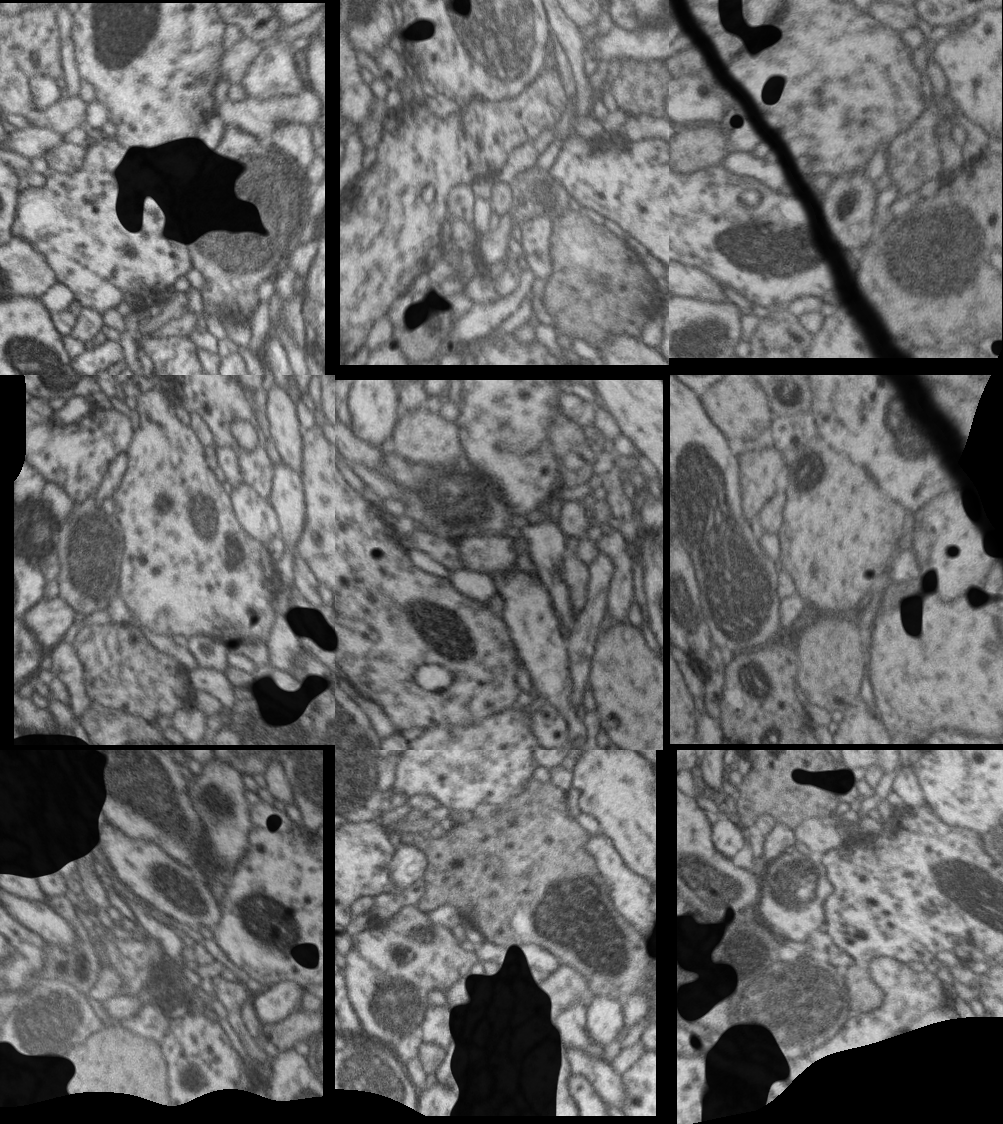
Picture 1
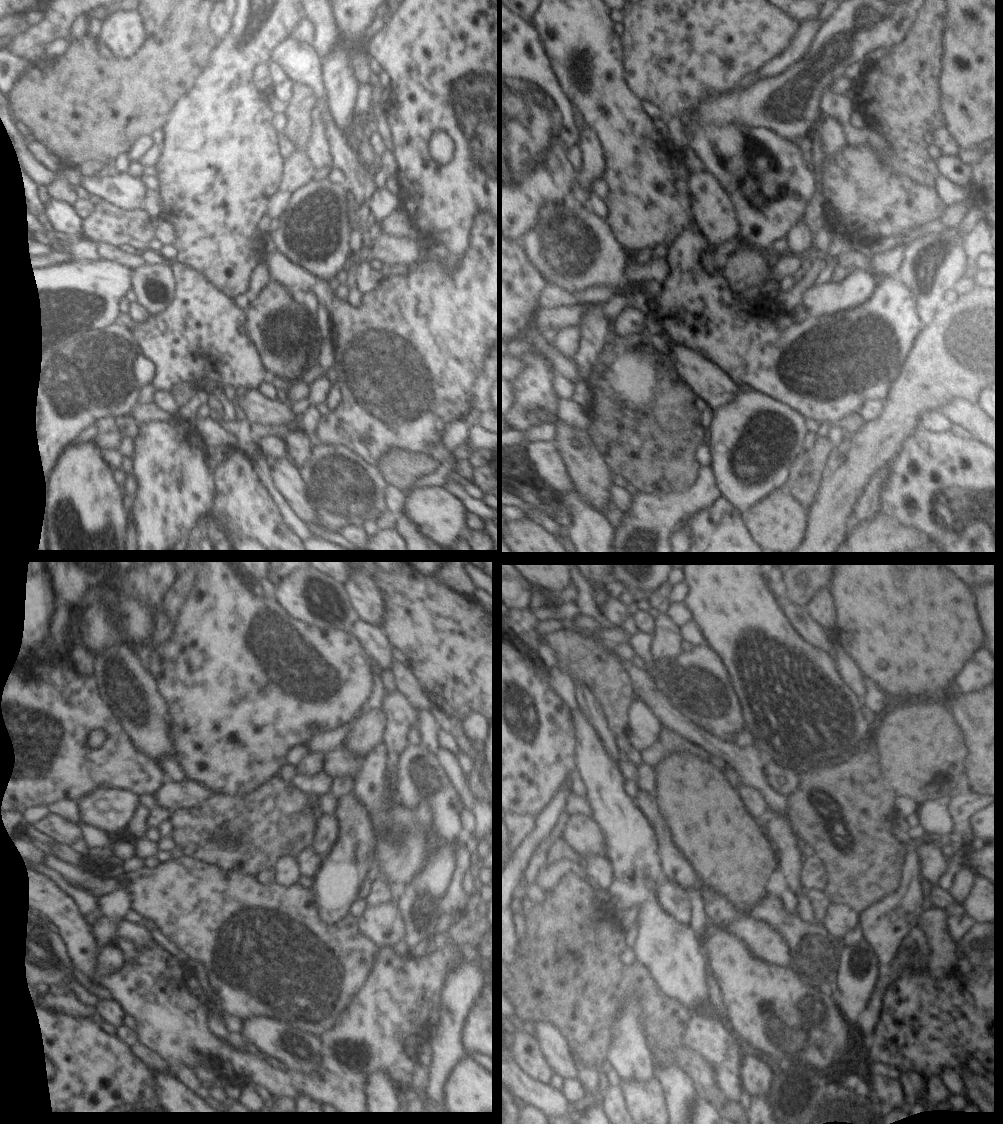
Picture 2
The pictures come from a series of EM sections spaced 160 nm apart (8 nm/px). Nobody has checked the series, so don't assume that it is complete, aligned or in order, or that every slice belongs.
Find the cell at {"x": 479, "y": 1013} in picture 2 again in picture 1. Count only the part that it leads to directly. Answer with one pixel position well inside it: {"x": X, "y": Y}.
{"x": 408, "y": 867}

